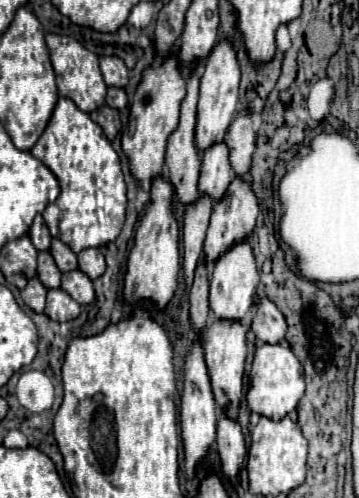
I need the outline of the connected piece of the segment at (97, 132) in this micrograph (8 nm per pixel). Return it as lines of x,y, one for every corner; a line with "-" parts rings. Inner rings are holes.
59,98
49,124
31,148
31,154
41,160
61,184
59,198
43,212
51,236
63,240
75,254
85,248
113,242
125,222
127,186
119,156
103,136
101,126
95,124
87,112
79,110
71,98

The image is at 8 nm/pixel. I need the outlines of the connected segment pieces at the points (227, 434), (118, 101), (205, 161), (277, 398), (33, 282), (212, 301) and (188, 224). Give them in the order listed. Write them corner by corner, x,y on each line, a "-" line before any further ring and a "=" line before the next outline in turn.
227,406
219,410
217,450
219,450
219,456
221,456
223,474
227,478
237,478
241,464
247,456
247,448
245,448
245,436
241,432
241,426
239,426
237,420
229,418
=
111,86
111,88
107,90
107,104
109,104
111,108
123,110
123,108
127,106
127,94
125,94
125,90
=
217,142
205,148
201,156
201,176
199,176
199,192
209,194
213,200
221,198
235,178
233,168
229,166
229,148
225,142
=
285,339
277,344
259,344
255,350
251,366
251,386
247,392
249,410
257,412
259,416
267,416
271,420
281,420
291,410
295,410
303,392
305,392
303,366
291,352
290,344
=
35,276
35,278
31,278
29,282
27,282
27,286
21,290
21,298
23,298
23,302
31,308
31,310
35,310
35,312
43,312
43,308
45,308
45,296
47,296
47,288
41,284
41,280
=
247,240
235,242
221,258
215,260
213,272
211,272
211,292
209,292
209,306
217,318
231,318
231,320
243,320
251,306
253,292
259,284
259,270
255,264
255,256
251,250
251,244
=
199,196
195,202
185,206
185,220
183,220
183,270
187,288
193,282
195,266
203,254
205,232
209,226
213,200
209,196

